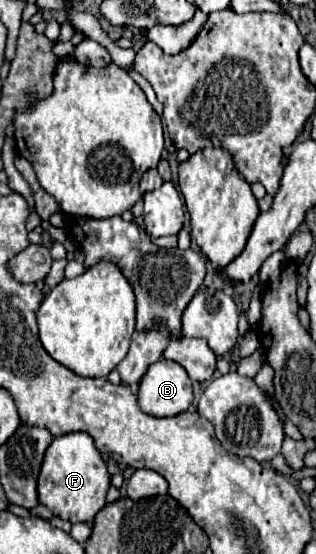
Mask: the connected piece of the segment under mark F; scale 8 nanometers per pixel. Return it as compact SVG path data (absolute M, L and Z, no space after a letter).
M67 433L55 437L47 447L37 481L37 493L41 505L45 505L53 515L71 523L89 523L107 505L105 497L109 487L111 475L107 473L107 465L89 433Z

